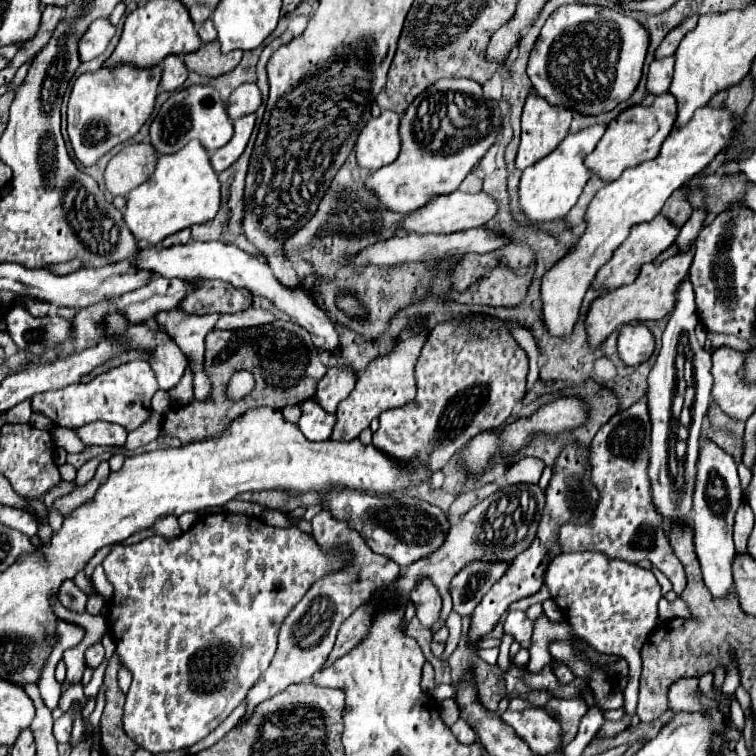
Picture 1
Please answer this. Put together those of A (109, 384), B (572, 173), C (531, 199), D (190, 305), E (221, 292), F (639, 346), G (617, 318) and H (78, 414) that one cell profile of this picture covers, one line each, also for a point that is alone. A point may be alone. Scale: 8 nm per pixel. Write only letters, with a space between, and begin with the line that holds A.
A H
B C
D E
F
G

